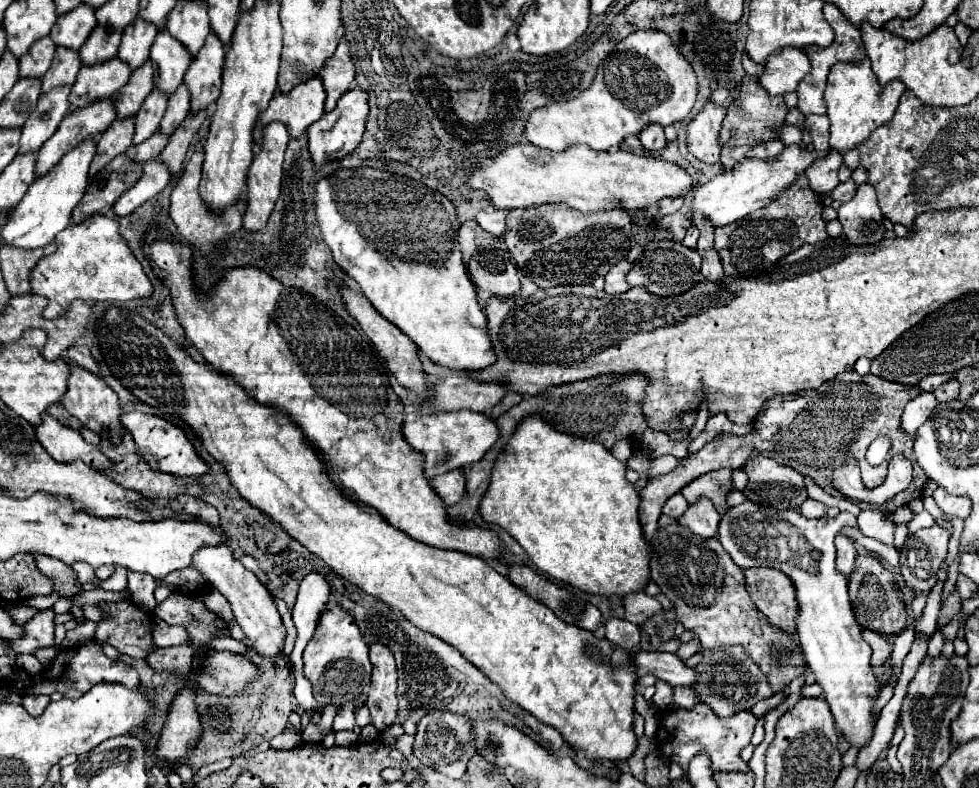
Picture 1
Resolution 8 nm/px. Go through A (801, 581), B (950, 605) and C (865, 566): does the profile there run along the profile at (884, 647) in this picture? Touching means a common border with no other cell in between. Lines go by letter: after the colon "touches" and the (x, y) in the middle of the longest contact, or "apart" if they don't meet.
A: touches (870, 648)
B: apart
C: touches (874, 630)

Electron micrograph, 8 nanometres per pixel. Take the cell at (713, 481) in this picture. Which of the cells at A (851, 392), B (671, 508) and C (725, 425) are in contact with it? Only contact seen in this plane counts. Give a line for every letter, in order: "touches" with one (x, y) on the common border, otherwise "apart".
A: touches (705, 474)
B: touches (684, 498)
C: apart

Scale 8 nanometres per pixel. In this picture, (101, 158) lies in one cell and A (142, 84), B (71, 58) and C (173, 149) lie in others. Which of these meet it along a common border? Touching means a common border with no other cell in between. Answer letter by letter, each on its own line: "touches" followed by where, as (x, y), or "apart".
A: touches (125, 117)
B: apart
C: apart

